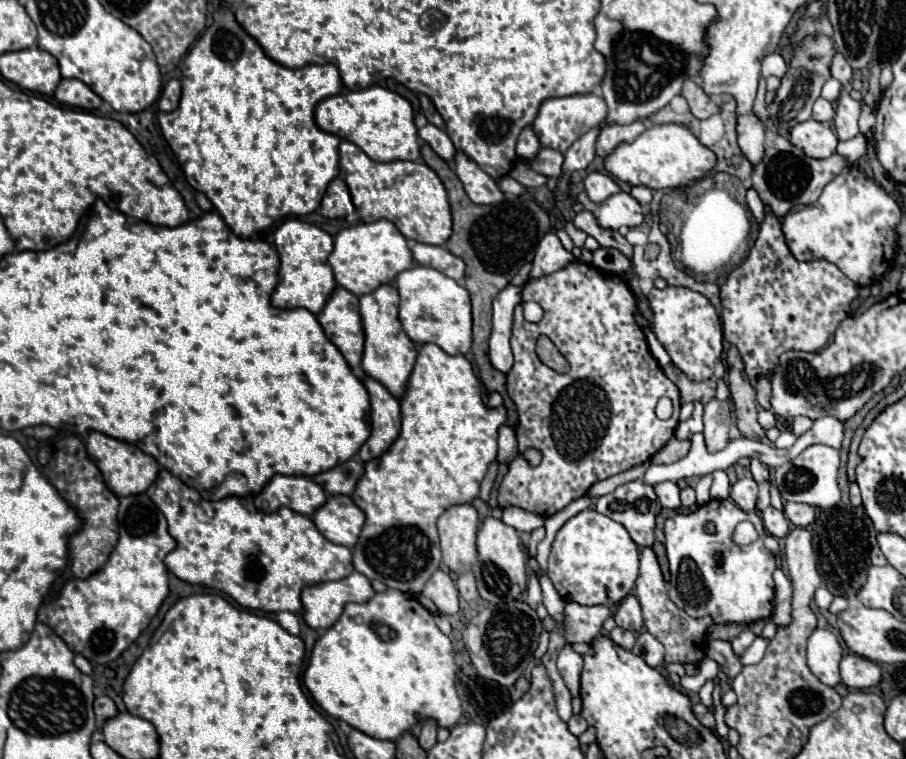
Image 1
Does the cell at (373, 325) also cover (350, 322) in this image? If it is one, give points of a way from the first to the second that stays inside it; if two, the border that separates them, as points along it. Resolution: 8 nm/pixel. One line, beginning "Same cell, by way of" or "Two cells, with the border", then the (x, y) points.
Two cells, with the border (359, 298), (359, 310), (362, 318), (362, 325), (364, 328), (365, 335), (365, 345), (360, 371)

